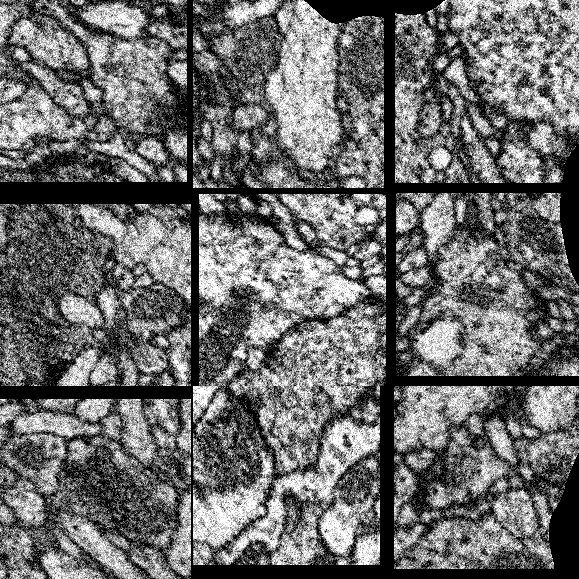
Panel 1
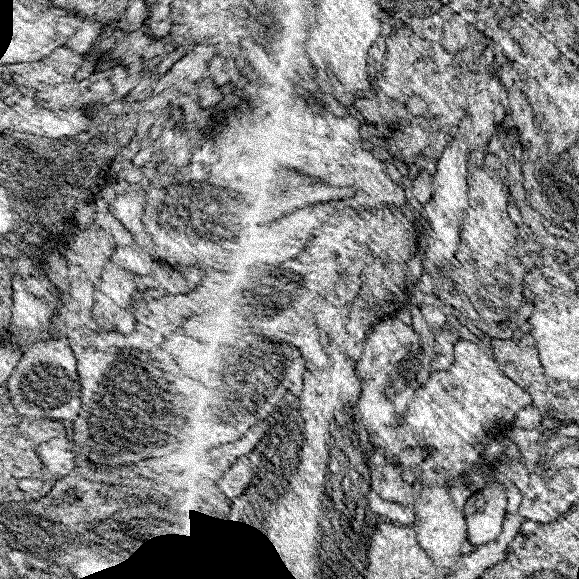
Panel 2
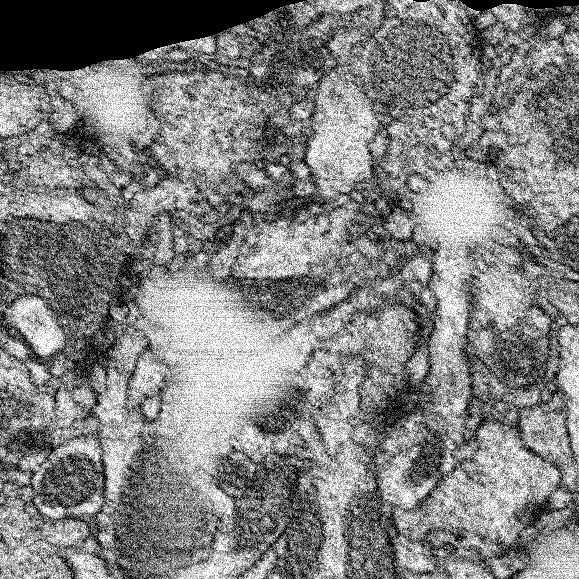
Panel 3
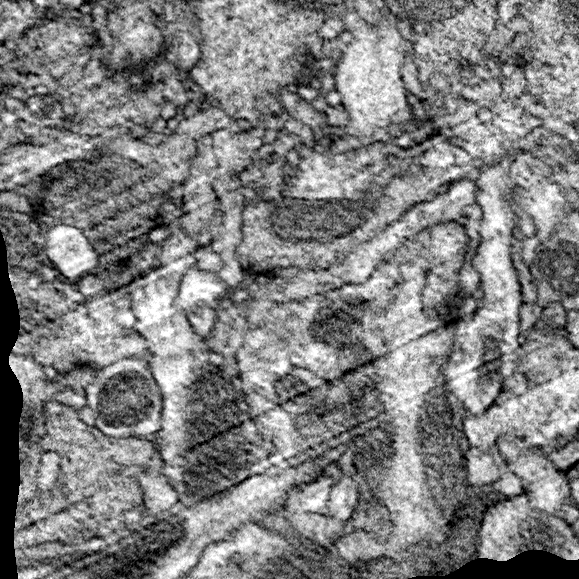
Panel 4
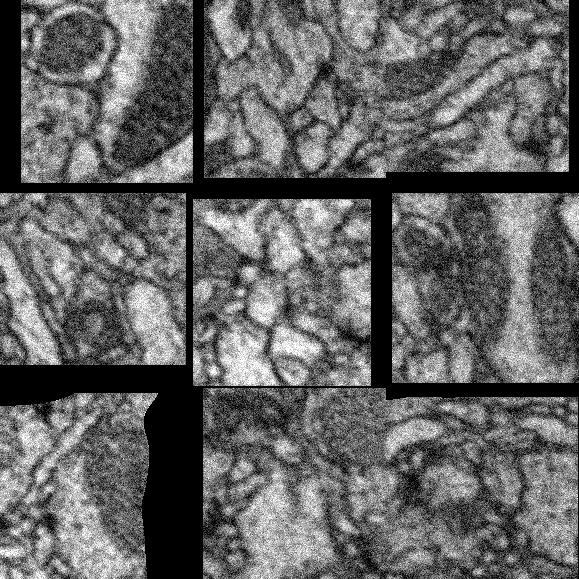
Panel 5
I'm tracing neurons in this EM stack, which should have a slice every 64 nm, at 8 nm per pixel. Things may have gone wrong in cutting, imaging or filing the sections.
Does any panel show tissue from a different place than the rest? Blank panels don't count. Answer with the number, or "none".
none

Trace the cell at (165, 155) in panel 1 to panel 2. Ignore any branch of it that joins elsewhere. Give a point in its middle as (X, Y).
(192, 68)

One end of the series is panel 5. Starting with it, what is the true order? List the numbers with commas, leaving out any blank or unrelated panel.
5, 4, 3, 2, 1

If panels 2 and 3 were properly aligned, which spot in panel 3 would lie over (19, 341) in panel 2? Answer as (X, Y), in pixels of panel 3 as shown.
(52, 439)

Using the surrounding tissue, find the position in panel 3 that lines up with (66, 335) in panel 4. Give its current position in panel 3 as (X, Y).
(29, 416)

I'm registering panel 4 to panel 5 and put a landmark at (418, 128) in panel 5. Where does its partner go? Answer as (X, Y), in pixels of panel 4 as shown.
(334, 280)

